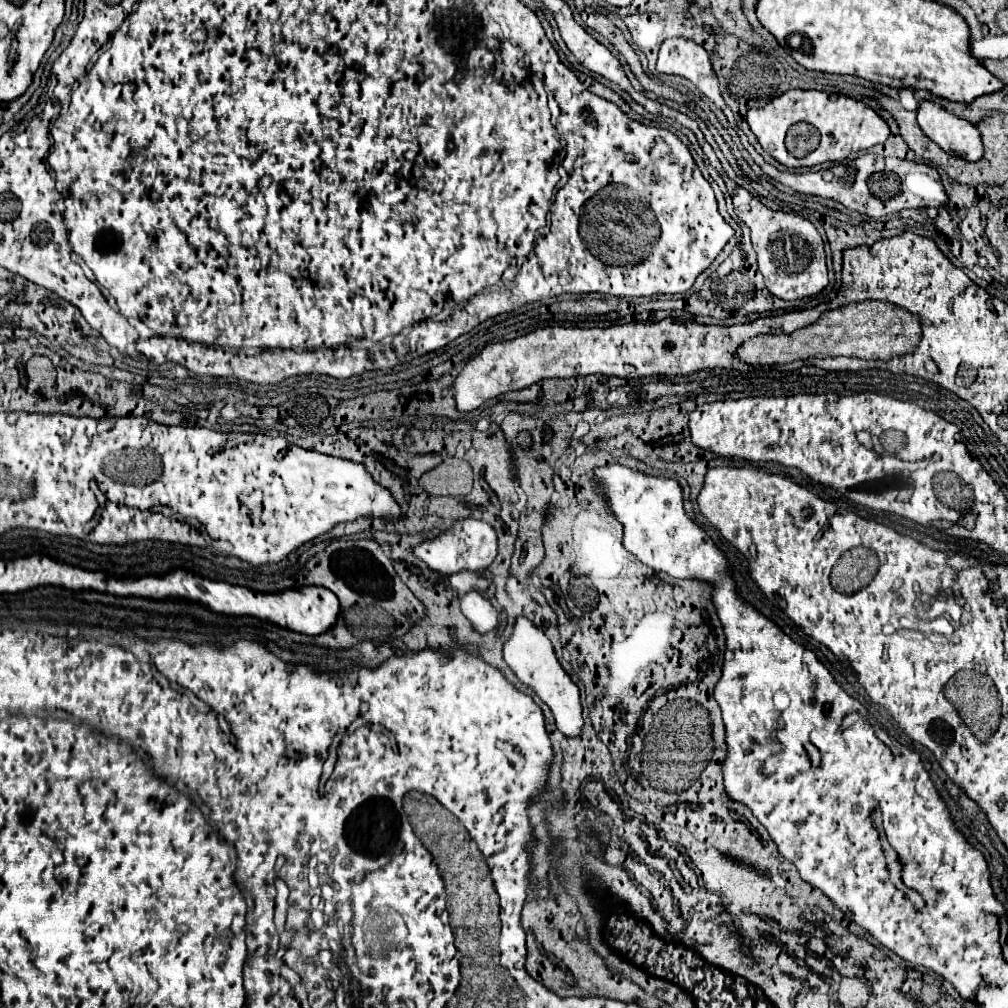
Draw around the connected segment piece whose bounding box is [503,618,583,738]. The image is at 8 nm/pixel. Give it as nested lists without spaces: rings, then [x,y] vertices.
[[[527,618],[515,620],[513,634],[503,646],[503,658],[505,658],[507,666],[517,674],[517,678],[525,686],[531,686],[531,690],[551,708],[551,712],[557,720],[557,728],[567,738],[579,736],[581,728],[583,728],[583,706],[581,706],[579,688],[571,682],[569,674],[561,668],[549,638],[539,628],[535,628],[531,620],[527,620]]]

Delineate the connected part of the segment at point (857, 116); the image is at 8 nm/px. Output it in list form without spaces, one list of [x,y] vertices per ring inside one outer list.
[[[787,90],[763,108],[751,108],[747,124],[761,148],[789,168],[839,162],[859,150],[883,144],[889,136],[887,122],[865,102],[819,90]]]

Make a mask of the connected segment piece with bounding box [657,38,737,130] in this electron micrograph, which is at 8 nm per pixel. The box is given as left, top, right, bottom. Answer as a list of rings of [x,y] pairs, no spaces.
[[[667,38],[659,48],[657,70],[663,74],[683,76],[689,82],[693,82],[707,98],[711,98],[723,110],[723,114],[729,118],[729,124],[737,130],[733,112],[727,108],[727,104],[721,98],[717,74],[703,46],[685,38]]]

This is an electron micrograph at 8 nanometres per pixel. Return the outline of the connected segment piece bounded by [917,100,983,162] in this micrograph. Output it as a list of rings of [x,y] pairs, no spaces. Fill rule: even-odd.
[[[923,100],[919,104],[917,122],[921,130],[945,152],[957,154],[973,162],[981,158],[983,144],[977,126],[965,122],[963,118],[957,118],[933,100]]]

